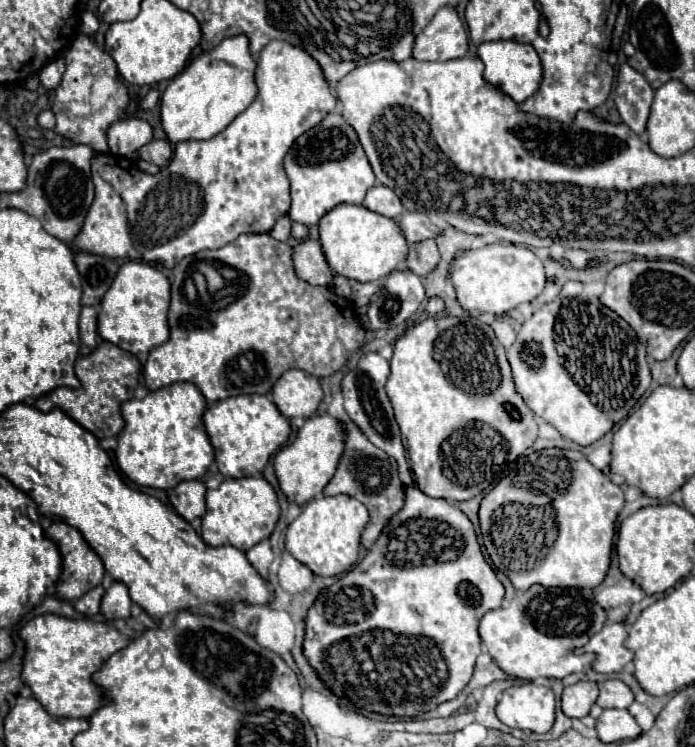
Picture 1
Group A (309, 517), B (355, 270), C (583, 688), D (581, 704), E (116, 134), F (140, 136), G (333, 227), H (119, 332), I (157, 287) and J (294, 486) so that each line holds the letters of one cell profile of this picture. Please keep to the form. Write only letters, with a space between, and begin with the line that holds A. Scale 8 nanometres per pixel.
A
B G
C D
E F
H I
J

